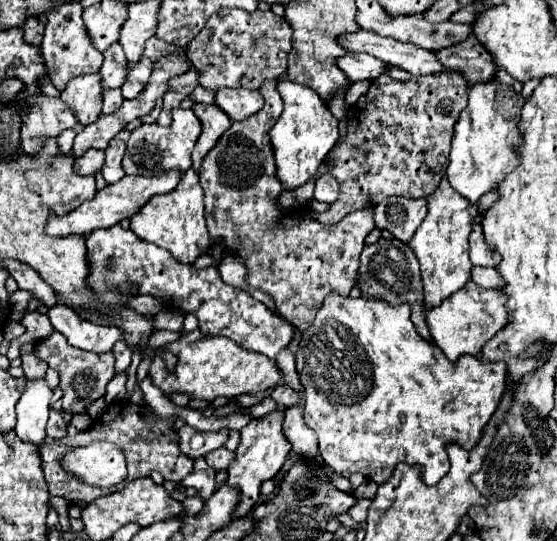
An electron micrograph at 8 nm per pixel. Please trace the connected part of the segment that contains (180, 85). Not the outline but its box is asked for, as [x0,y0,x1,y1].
[157,68,199,124]

